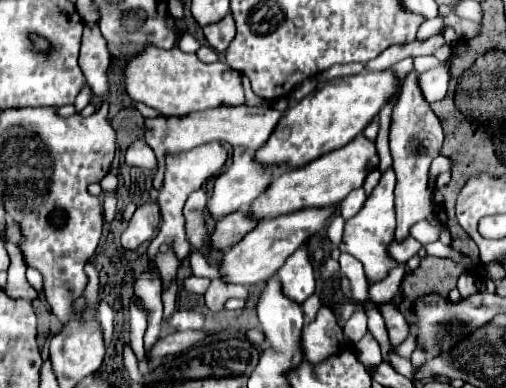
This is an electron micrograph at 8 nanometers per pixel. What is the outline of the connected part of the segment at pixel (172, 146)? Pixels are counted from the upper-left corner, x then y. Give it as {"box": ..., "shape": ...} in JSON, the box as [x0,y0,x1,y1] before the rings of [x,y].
{"box":[146,105,284,190],"shape":[[[246,105],[246,107],[220,107],[214,111],[202,111],[202,115],[190,115],[190,119],[174,119],[174,117],[146,119],[146,143],[156,151],[158,157],[158,170],[153,179],[154,188],[159,190],[162,186],[166,170],[164,161],[166,151],[186,151],[190,147],[198,147],[210,141],[218,141],[218,143],[228,141],[230,145],[244,145],[256,151],[268,141],[282,115],[284,115],[282,111],[276,111],[268,105],[264,107]]]}

